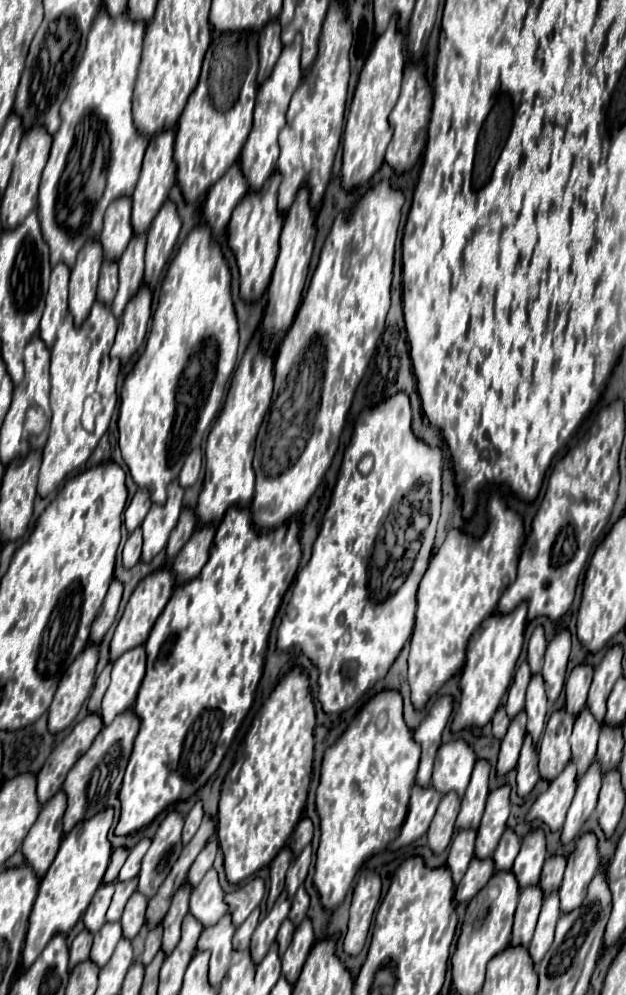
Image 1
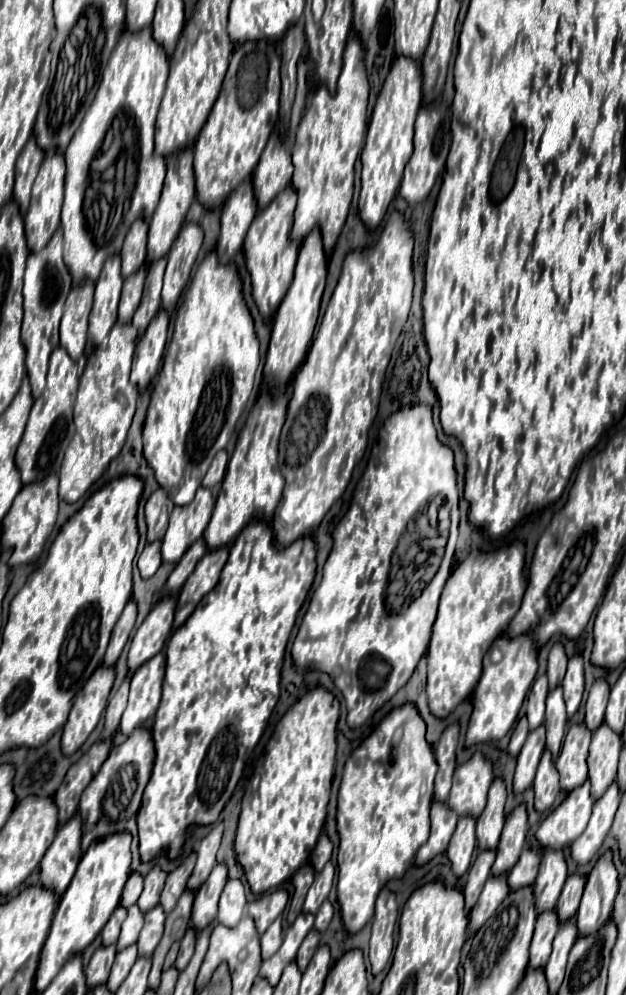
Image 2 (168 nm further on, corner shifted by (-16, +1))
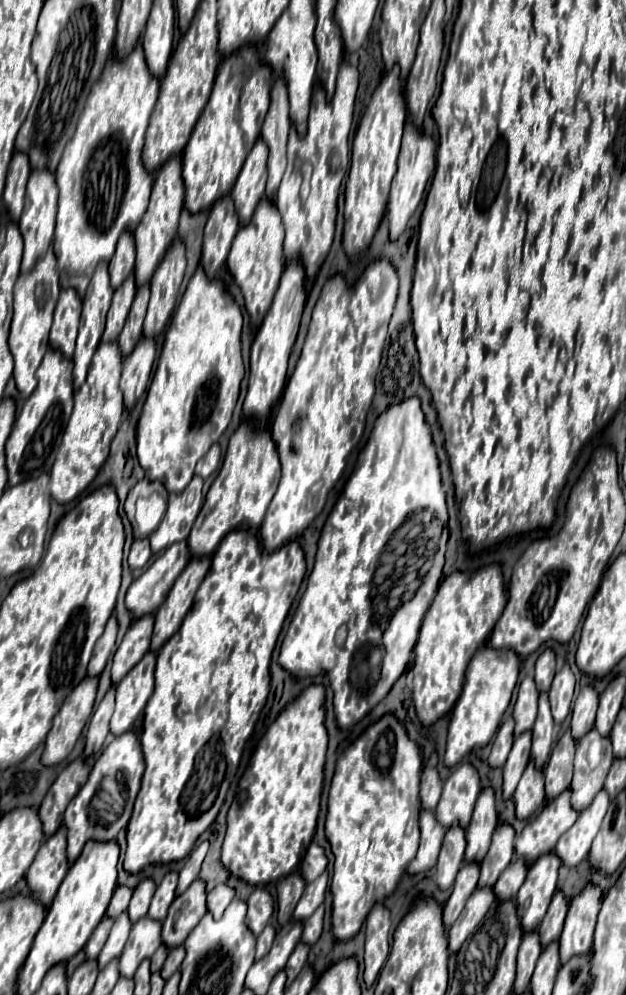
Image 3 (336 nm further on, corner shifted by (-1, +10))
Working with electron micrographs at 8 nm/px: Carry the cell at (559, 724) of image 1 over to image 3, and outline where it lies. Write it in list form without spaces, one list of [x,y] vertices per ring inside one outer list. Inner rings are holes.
[[[567,732],[553,748],[551,758],[543,770],[547,800],[557,798],[563,790],[569,788],[573,776],[573,756],[575,756],[575,740]]]

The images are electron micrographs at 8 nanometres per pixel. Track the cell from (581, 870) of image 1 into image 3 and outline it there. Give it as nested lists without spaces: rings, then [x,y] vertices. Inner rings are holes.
[[[589,884],[579,896],[571,900],[565,928],[559,940],[561,964],[569,962],[573,956],[583,956],[591,952],[593,930],[601,908],[601,896],[603,896],[601,888]]]

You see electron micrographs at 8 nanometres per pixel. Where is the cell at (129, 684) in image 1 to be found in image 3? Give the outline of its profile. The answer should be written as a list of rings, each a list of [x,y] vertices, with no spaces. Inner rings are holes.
[[[147,652],[145,660],[141,660],[141,664],[137,664],[137,668],[133,668],[133,672],[129,672],[121,684],[117,684],[117,702],[111,718],[113,736],[121,736],[133,728],[149,696],[153,694],[155,658],[155,652]]]

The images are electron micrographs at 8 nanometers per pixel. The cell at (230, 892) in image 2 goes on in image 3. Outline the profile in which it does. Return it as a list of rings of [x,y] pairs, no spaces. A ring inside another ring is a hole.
[[[219,884],[207,894],[207,910],[213,914],[215,920],[219,920],[233,898],[235,898],[235,890],[227,884]]]

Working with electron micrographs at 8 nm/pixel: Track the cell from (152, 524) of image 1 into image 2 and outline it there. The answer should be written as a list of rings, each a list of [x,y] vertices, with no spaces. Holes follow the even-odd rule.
[[[200,487],[196,491],[196,497],[190,505],[174,507],[170,513],[168,529],[162,539],[162,561],[166,563],[178,563],[184,551],[202,537],[210,515],[214,509],[214,499],[210,489]]]

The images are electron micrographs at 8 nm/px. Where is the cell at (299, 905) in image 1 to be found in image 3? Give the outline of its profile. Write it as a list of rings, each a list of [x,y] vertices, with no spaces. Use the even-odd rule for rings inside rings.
[[[323,906],[303,924],[303,936],[301,936],[303,944],[313,946],[319,940],[321,932],[323,932]]]

